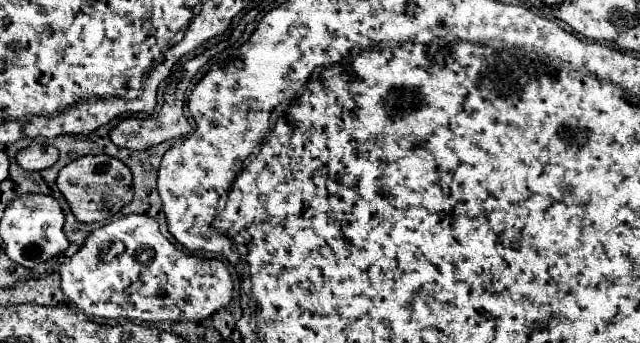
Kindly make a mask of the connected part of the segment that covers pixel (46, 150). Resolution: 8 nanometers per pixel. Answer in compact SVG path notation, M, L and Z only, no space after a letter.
M31 144L23 148L17 154L17 164L25 170L45 170L53 166L59 158L59 152L55 146L45 146L45 144Z

